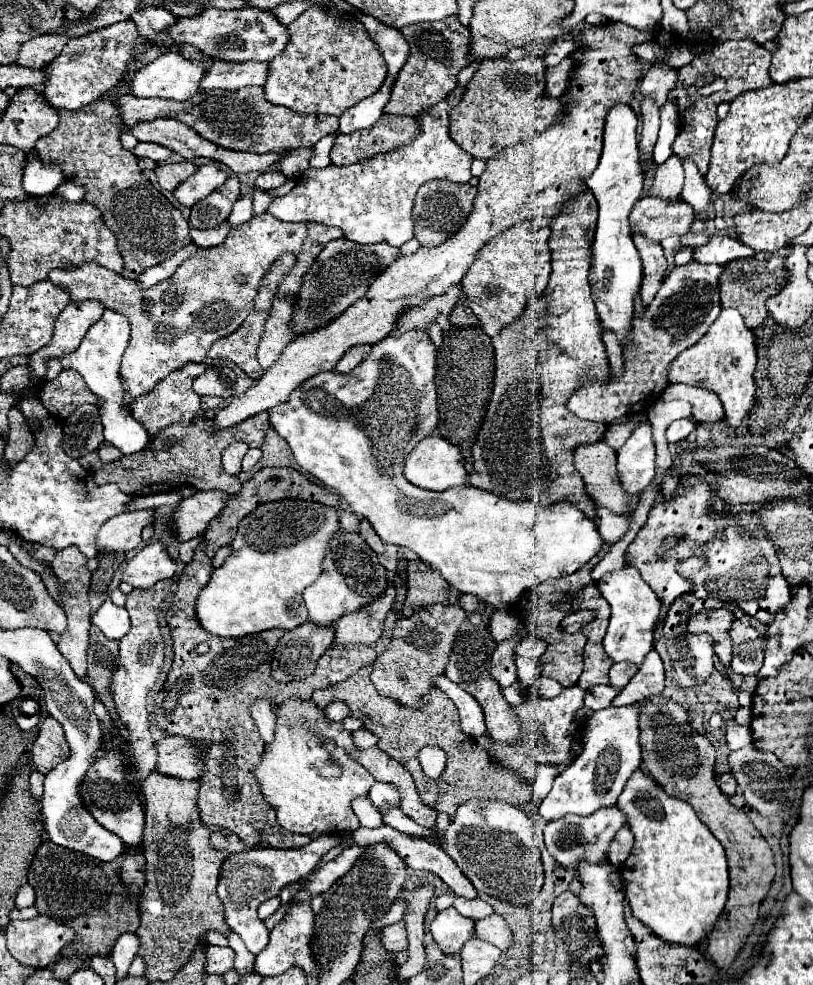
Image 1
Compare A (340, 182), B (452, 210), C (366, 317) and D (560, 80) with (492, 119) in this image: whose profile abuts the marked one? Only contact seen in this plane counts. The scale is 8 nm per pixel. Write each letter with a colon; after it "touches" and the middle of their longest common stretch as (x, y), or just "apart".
A: touches (450, 111)
B: apart
C: touches (523, 139)
D: touches (545, 87)

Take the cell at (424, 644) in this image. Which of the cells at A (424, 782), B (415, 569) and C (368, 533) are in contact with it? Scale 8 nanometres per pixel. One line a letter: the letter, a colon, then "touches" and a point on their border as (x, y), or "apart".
A: touches (394, 697)
B: touches (423, 607)
C: apart

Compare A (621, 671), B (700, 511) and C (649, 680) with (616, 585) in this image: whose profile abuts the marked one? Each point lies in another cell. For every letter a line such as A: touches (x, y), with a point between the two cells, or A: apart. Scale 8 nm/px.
A: touches (627, 660)
B: touches (647, 583)
C: touches (645, 655)

